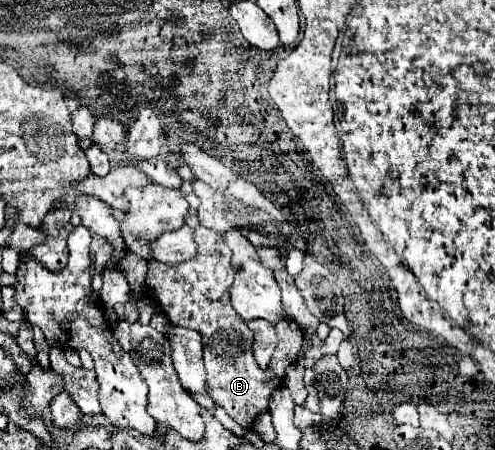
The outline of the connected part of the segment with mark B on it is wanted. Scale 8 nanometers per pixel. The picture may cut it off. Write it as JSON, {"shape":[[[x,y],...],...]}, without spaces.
{"shape":[[[199,225],[193,231],[193,237],[197,243],[195,259],[173,265],[151,261],[145,279],[145,289],[149,291],[149,297],[167,313],[173,325],[181,325],[201,333],[207,393],[217,405],[221,405],[227,411],[227,415],[233,421],[237,421],[243,427],[251,427],[255,417],[269,409],[271,393],[281,385],[285,369],[295,361],[301,349],[303,331],[297,327],[295,321],[279,321],[275,325],[275,353],[271,357],[269,367],[261,369],[253,359],[253,333],[231,305],[229,287],[235,277],[235,267],[231,265],[231,249],[225,245],[223,235],[203,225]]]}

